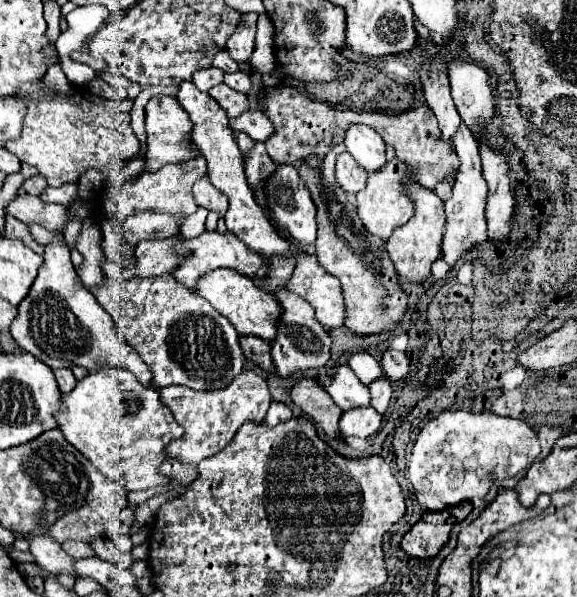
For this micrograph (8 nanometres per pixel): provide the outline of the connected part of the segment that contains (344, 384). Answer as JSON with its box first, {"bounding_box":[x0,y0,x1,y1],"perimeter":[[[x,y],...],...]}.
{"bounding_box":[322,363,370,411],"perimeter":[[[348,363],[338,365],[334,375],[328,379],[328,383],[322,383],[322,387],[342,411],[360,405],[370,405],[368,387],[360,383],[360,379],[354,375]]]}

